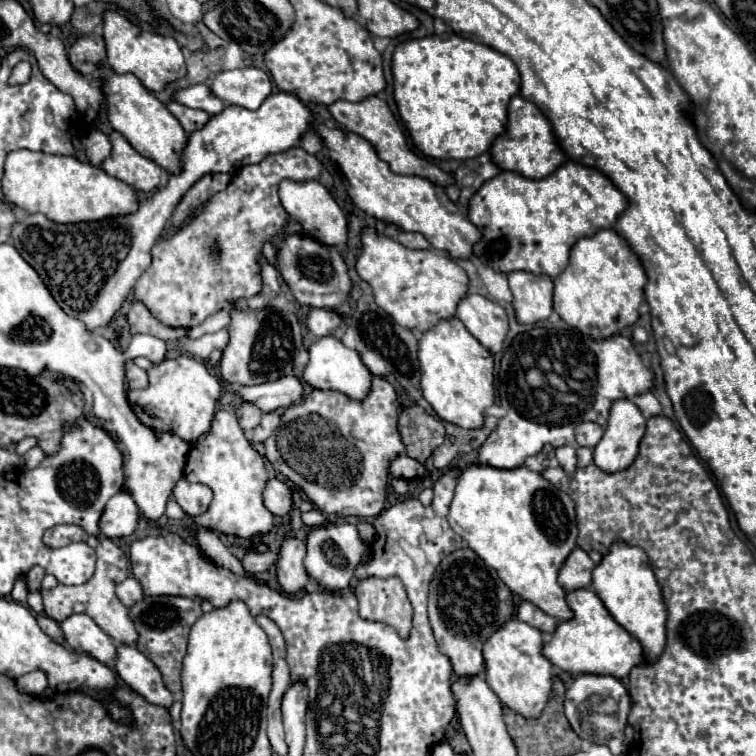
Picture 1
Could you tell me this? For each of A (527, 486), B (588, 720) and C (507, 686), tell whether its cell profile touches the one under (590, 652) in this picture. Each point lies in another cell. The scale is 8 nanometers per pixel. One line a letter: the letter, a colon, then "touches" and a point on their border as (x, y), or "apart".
A: touches (568, 607)
B: touches (600, 674)
C: touches (545, 656)

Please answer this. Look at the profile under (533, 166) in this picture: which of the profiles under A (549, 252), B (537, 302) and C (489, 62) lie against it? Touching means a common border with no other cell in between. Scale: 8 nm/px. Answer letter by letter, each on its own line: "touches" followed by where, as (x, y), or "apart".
A: touches (534, 178)
B: apart
C: touches (504, 122)

